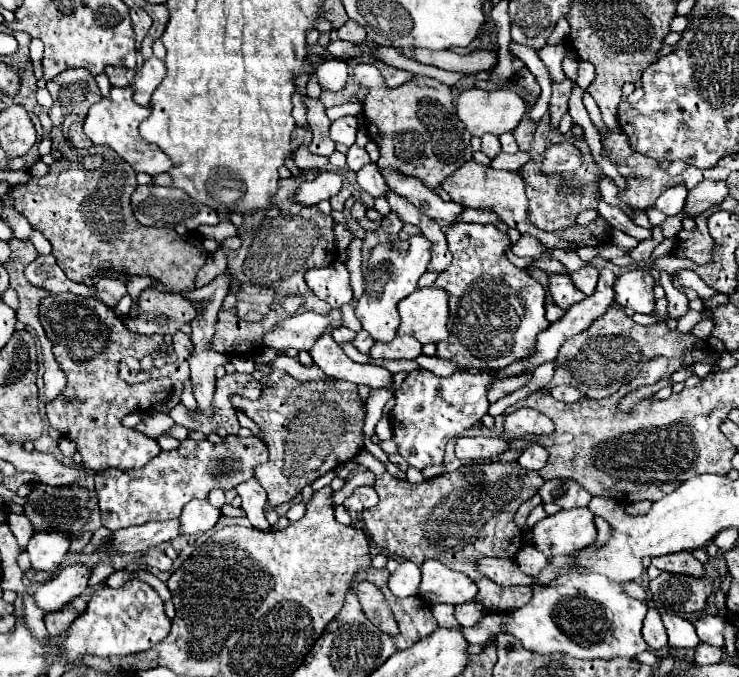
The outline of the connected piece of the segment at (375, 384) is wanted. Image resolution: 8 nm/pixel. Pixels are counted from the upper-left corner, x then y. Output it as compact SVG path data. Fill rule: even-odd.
M332 335L320 337L320 341L314 343L310 355L314 365L318 365L332 379L350 381L356 385L370 385L372 389L388 387L392 383L392 373L388 373L386 369L372 363L360 365L348 359L340 345L332 339Z

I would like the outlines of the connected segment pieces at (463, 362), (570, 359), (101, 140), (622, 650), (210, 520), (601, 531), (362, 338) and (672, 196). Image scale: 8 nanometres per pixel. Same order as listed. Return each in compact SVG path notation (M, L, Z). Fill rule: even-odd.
M460 223L446 229L446 239L454 259L450 267L438 275L434 285L446 289L450 295L450 337L436 345L436 357L468 369L508 367L512 361L526 357L534 349L538 333L546 327L544 287L528 275L526 269L516 267L508 259L506 249L510 245L510 235L494 225ZM476 233L484 233L478 243Z
M610 305L608 311L598 317L590 329L584 333L568 339L554 361L556 371L552 381L542 387L542 391L550 391L558 385L572 385L582 391L584 397L590 399L604 399L616 393L622 385L630 383L642 369L642 365L652 359L654 355L664 355L670 359L670 373L678 371L680 367L688 367L694 363L706 363L714 357L712 347L698 339L692 333L680 333L678 329L670 329L666 323L654 323L642 327L634 323L622 307ZM620 337L628 337L628 345L622 343Z
M112 87L108 97L102 97L98 103L94 103L86 115L84 121L84 135L92 139L94 145L106 145L114 149L136 173L164 173L172 167L172 161L166 153L162 153L156 145L148 145L138 135L138 125L148 117L150 107L140 107L132 101L132 87Z
M570 569L568 573L564 573L562 577L554 579L550 585L532 585L534 595L532 599L520 607L514 609L510 613L488 613L472 628L463 628L464 637L471 645L485 644L490 637L496 637L500 633L510 633L516 639L520 639L520 643L524 645L524 649L538 653L538 655L552 655L552 653L562 653L568 657L576 657L576 659L608 659L608 657L634 657L636 653L642 653L648 649L648 643L644 641L640 629L642 629L642 621L646 617L648 605L646 601L634 599L630 597L624 587L612 579L608 579L606 575L600 573L592 573L588 569Z
M192 499L182 515L180 515L180 523L182 523L182 533L206 533L210 531L216 521L220 519L220 509L212 507L208 499Z
M595 516L594 522L597 528L598 541L596 541L592 547L602 547L602 545L606 545L608 539L612 537L612 527L610 527L610 523L608 523L606 519L602 519L602 517L599 516Z
M362 329L354 339L352 339L352 345L362 351L362 353L368 353L368 349L374 345L375 341L372 341L372 337L368 337L368 333Z
M676 185L676 187L668 187L658 199L656 199L656 207L666 213L666 215L678 215L682 213L684 205L686 205L686 197L688 191L684 189L684 185Z

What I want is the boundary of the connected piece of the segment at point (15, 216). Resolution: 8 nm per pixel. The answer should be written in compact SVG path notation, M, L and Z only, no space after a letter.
M6 207L4 209L4 213L2 213L2 217L8 221L8 225L12 227L12 231L14 231L14 237L16 239L30 239L30 235L32 235L32 227L28 225L28 221L24 219L24 217L20 217L20 213L16 213L14 209L10 209L10 207Z

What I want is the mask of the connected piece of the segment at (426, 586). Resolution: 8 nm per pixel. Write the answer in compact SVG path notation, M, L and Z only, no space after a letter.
M428 559L422 565L420 599L428 605L436 603L468 603L476 597L476 583L460 571L448 569L444 563Z

